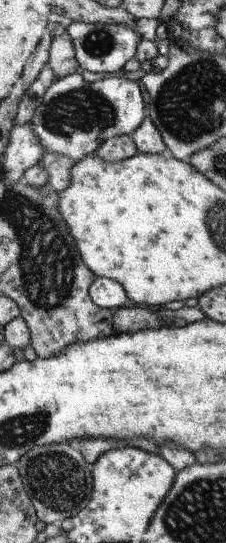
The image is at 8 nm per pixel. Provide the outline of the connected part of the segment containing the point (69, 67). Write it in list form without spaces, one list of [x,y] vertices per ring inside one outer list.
[[[65,29],[58,30],[49,50],[48,67],[56,76],[61,78],[73,74],[78,69],[75,47],[70,34]]]

